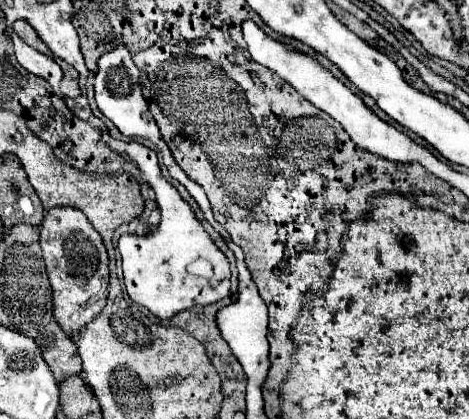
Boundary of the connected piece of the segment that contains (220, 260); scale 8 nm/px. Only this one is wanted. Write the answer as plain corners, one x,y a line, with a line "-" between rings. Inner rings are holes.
111,136
107,138
107,144
115,152
125,152
129,154
131,160
137,162
139,170
145,174
147,184
151,184
159,212
161,212
161,224
159,230
153,234
147,234
145,238
137,240
137,236
123,234
119,238
119,252
123,258
123,282
125,290
131,296
133,302
145,306
159,318
171,318
175,312
193,308
193,306
207,306
213,302
223,300
229,294
229,262
225,254
213,244
209,234
203,230
201,222
195,218
191,206
179,196
175,186
171,186
157,164
157,154
149,150
147,146
133,142
127,144
121,140
113,140
-
197,260
207,260
209,262
209,278
193,272
193,262

